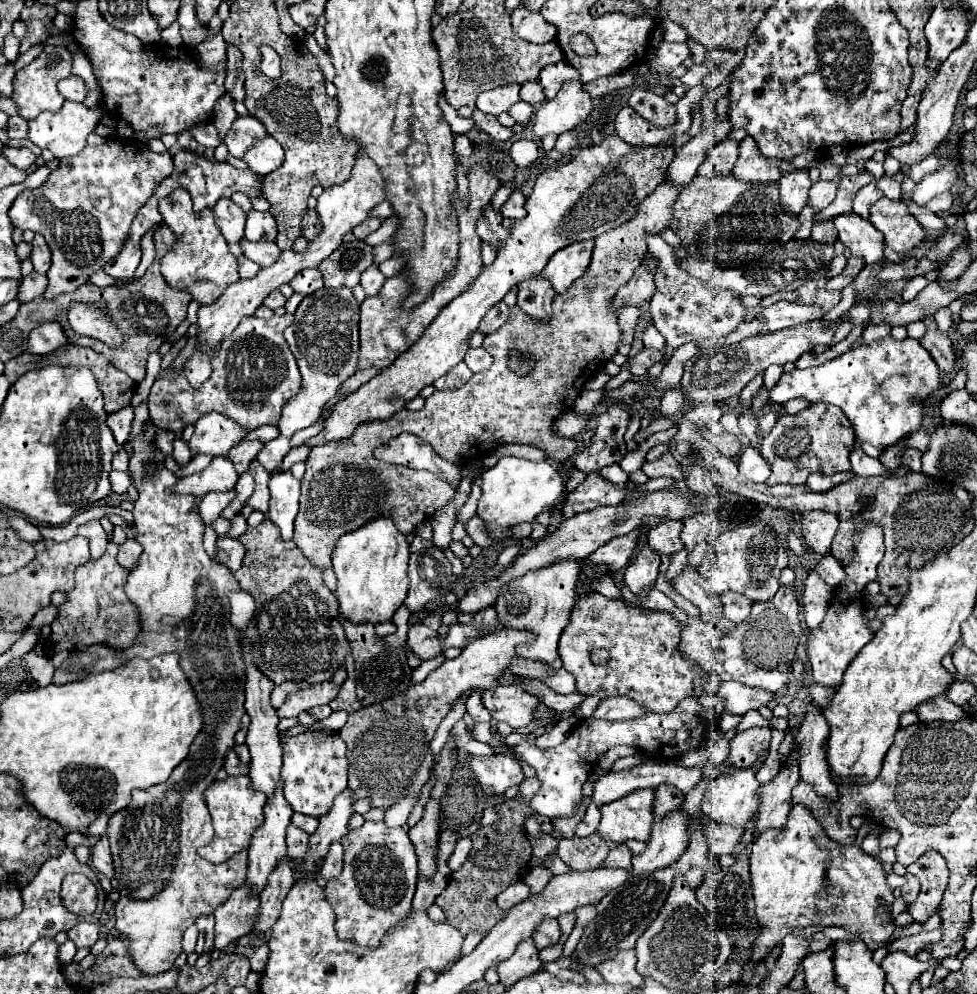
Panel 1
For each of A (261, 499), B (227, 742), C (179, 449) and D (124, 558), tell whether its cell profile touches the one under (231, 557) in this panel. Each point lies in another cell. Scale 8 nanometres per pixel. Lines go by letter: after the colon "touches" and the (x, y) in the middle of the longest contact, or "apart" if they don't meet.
A: apart
B: touches (223, 565)
C: apart
D: apart

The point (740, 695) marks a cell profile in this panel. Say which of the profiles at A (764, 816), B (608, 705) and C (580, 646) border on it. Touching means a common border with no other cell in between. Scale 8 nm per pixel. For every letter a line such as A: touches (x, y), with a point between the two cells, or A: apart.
A: apart
B: apart
C: touches (706, 683)

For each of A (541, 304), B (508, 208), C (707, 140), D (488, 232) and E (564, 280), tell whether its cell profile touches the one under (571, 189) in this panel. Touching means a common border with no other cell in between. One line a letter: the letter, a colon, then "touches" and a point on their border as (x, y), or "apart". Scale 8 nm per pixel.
A: touches (528, 278)
B: touches (525, 210)
C: touches (668, 164)
D: touches (505, 239)
E: touches (561, 249)

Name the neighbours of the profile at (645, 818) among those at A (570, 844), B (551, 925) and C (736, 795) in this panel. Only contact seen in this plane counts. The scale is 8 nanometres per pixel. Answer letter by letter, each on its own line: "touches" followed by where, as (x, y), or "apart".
A: touches (603, 837)
B: apart
C: apart

